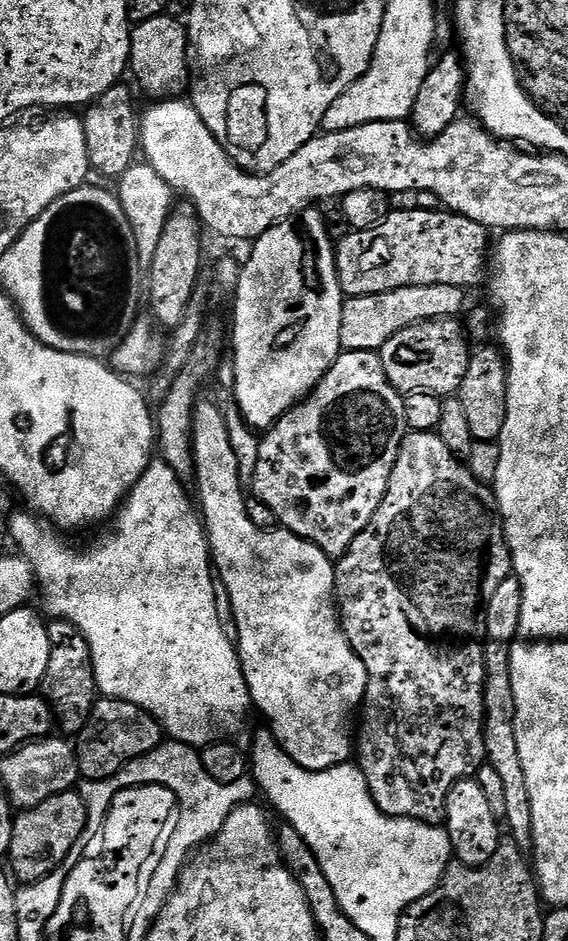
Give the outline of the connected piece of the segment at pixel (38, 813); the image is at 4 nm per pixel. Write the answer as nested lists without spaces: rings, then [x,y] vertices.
[[[73,790],[62,794],[53,794],[46,802],[38,802],[38,806],[25,808],[16,816],[14,822],[14,839],[10,842],[10,850],[6,863],[12,867],[11,875],[21,885],[33,884],[46,878],[74,850],[74,842],[82,838],[82,830],[86,830],[86,802],[79,791]]]

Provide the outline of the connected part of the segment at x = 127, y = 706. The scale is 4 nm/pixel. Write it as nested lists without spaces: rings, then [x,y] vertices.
[[[97,699],[86,726],[74,740],[80,775],[88,782],[110,778],[121,772],[132,760],[150,754],[150,750],[157,748],[165,736],[164,729],[146,710],[130,702]]]

